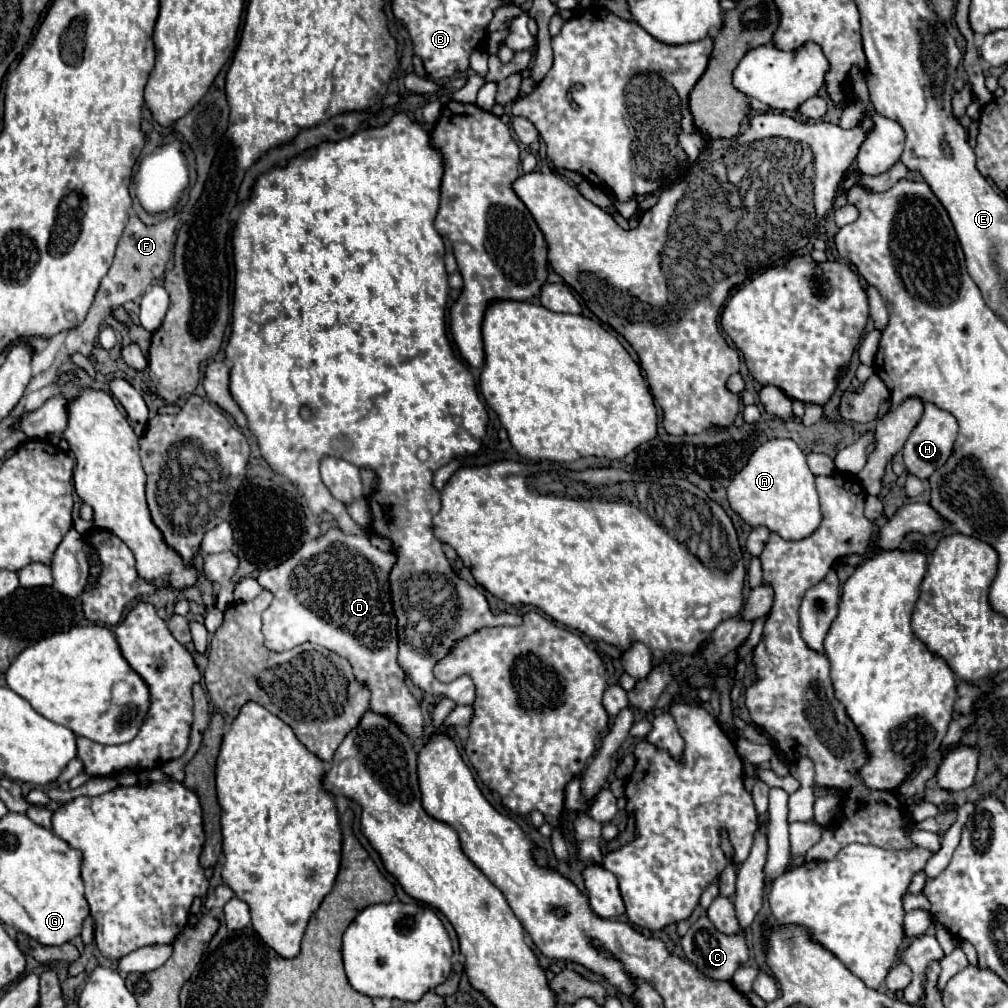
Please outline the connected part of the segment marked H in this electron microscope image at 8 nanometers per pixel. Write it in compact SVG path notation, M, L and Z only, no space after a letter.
M925 402L923 418L919 420L919 424L915 426L915 430L911 432L911 436L907 438L907 442L905 442L903 450L901 450L907 472L917 476L919 480L929 480L931 472L939 470L949 460L955 438L957 438L957 420L949 412L937 408L935 404Z

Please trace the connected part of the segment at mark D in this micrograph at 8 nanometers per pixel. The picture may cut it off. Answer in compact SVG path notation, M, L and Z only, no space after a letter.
M333 526L329 532L313 540L307 540L299 548L299 552L295 552L295 556L291 556L287 562L259 572L257 582L265 590L273 592L273 602L263 612L263 634L265 634L265 646L273 652L285 652L297 644L315 642L337 652L339 656L345 656L351 662L357 680L371 688L371 710L395 720L405 734L421 736L423 732L421 708L419 702L413 698L413 694L407 690L405 672L397 662L399 652L397 618L393 612L391 588L389 588L389 574L393 566L395 566L395 554L373 548L367 536L345 534L341 528Z

